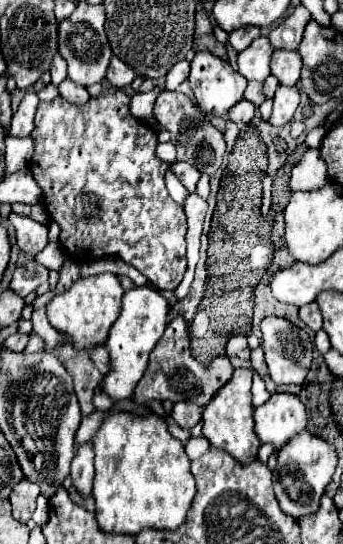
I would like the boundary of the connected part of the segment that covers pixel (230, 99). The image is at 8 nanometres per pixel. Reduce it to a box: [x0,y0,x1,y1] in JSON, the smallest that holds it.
[188,52,246,116]

